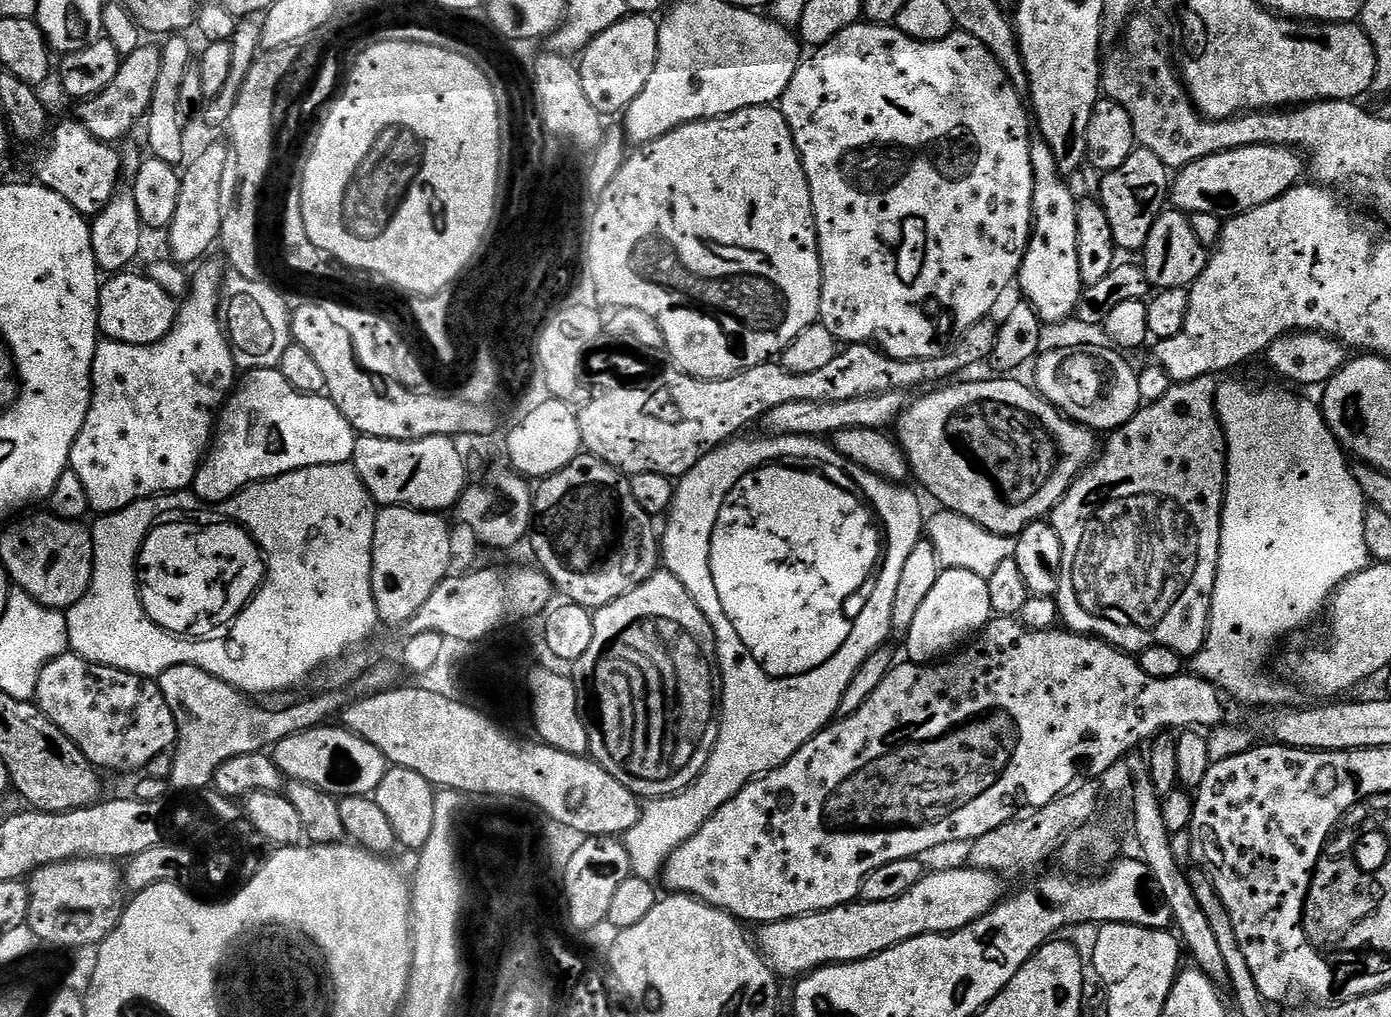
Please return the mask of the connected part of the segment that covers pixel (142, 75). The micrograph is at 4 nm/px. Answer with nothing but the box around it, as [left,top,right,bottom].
[75,47,159,142]

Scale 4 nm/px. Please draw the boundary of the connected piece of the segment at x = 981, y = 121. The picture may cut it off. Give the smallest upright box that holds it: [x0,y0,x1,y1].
[778,22,1034,360]

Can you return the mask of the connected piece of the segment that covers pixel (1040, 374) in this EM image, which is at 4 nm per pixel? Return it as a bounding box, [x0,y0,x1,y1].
[1034,345,1142,434]

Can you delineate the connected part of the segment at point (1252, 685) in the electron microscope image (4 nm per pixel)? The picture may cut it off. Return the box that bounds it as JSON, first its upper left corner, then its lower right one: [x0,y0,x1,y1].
[1194,380,1370,706]

